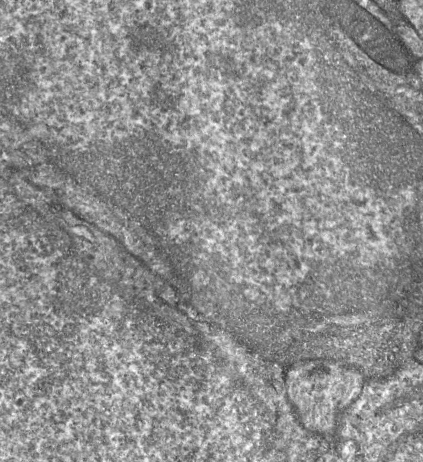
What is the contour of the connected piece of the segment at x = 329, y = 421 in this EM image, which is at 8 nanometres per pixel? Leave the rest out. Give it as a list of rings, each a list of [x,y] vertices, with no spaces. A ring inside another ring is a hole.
[[[326,359],[293,363],[285,374],[287,397],[299,421],[308,431],[325,436],[335,432],[339,415],[359,397],[365,380],[359,370]]]

